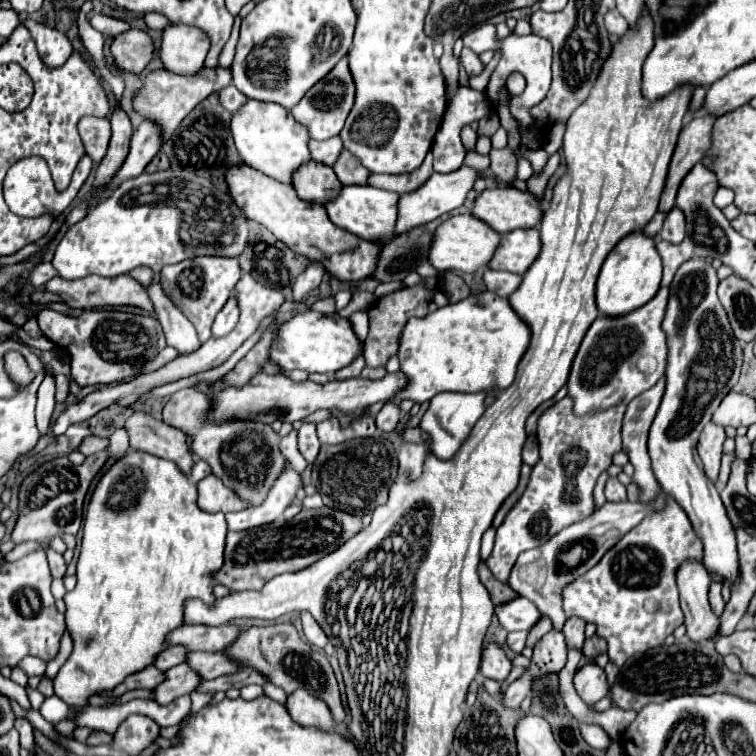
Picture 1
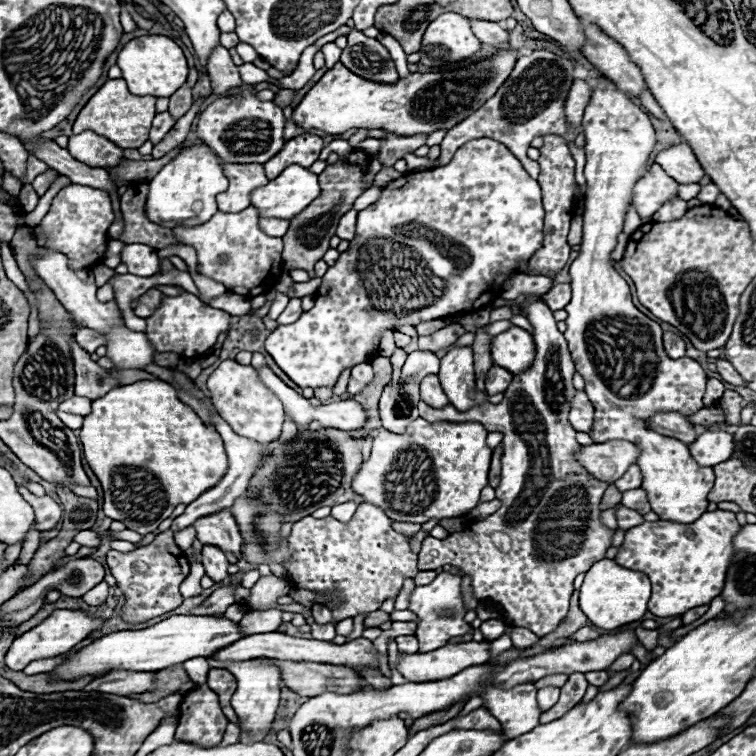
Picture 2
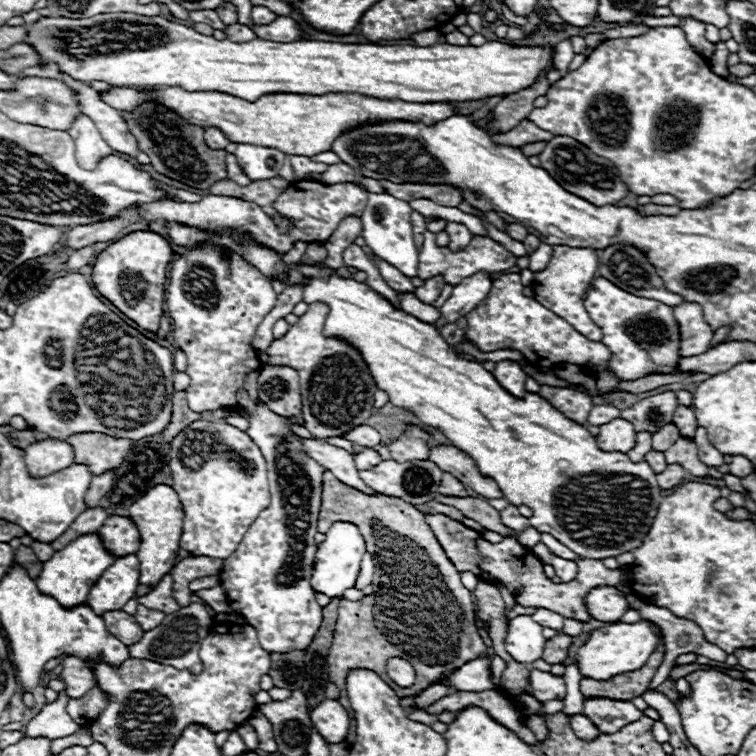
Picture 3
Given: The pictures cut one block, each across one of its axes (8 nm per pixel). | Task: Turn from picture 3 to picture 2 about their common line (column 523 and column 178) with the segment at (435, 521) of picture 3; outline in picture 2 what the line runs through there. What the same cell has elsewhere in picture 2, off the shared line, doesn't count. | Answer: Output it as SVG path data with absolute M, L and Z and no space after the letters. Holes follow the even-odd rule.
M172 530L160 532L152 544L136 548L132 552L110 550L106 554L106 560L108 560L112 576L118 582L116 586L122 590L122 594L126 598L126 604L122 606L120 616L128 624L146 622L146 620L162 616L182 604L184 598L180 596L178 588L190 572L190 562L184 556L184 552L178 548L178 544L174 542Z

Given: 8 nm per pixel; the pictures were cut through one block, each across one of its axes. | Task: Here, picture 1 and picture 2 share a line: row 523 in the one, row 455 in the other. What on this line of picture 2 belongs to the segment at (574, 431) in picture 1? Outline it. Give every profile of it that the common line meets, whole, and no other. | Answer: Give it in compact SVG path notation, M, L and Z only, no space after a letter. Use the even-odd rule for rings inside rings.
M534 296L518 300L496 298L490 306L514 304L526 310L526 318L534 326L536 360L530 370L514 376L504 392L504 400L500 404L486 402L468 412L460 412L452 404L440 410L428 408L422 400L418 406L424 420L472 420L480 422L488 432L504 432L502 474L496 488L496 498L502 506L486 520L474 522L444 540L428 536L418 554L418 568L438 570L446 564L456 566L460 574L470 576L478 600L496 602L512 626L528 628L536 636L546 636L568 614L574 578L606 556L614 532L600 522L600 502L608 484L592 478L574 456L580 444L576 430L572 430L568 422L568 412L576 394L572 386L576 370L566 340L556 328L552 310ZM494 532L502 532L512 540L508 552L494 544Z

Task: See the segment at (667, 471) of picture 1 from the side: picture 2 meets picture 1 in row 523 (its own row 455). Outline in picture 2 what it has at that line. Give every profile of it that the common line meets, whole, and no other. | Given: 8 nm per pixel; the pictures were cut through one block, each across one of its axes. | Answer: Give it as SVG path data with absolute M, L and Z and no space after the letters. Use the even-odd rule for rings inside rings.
M708 430L688 444L692 458L700 466L716 466L732 456L732 434L724 430Z

